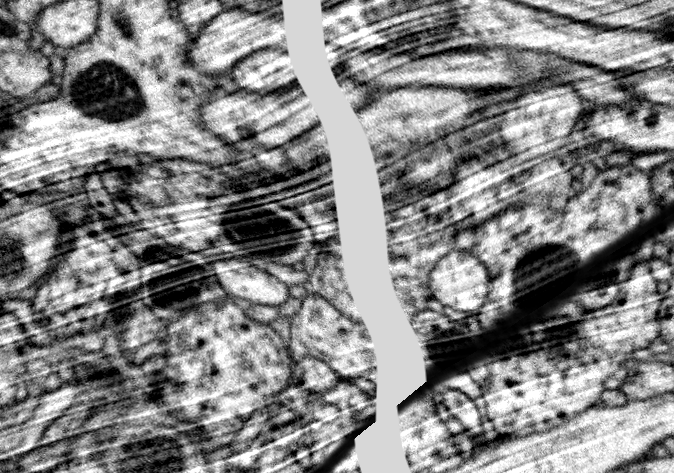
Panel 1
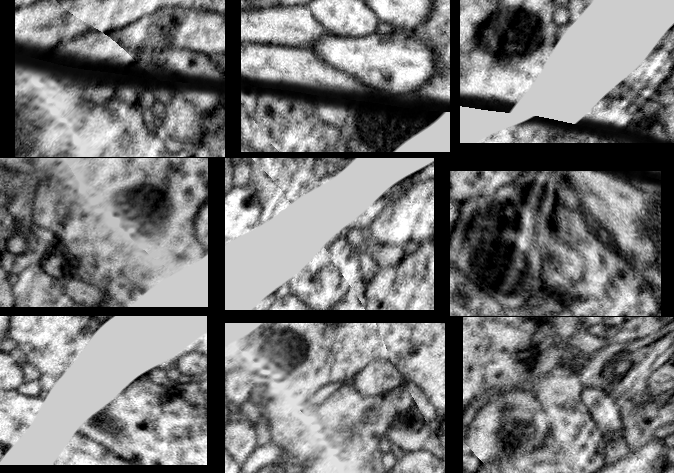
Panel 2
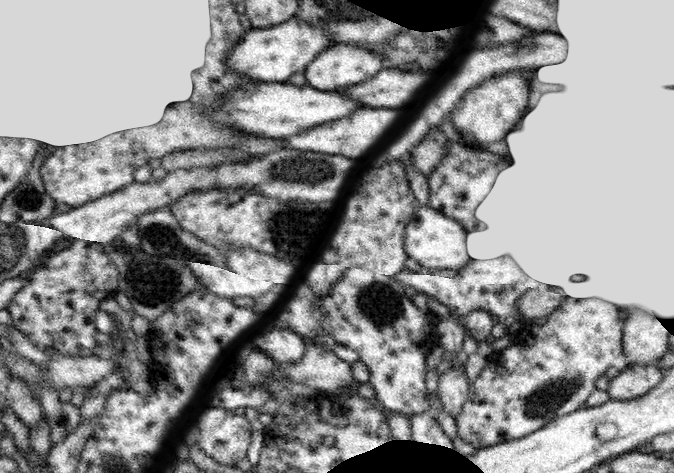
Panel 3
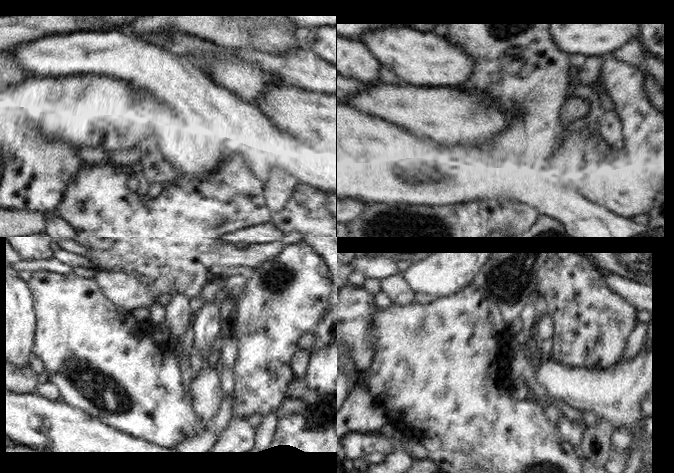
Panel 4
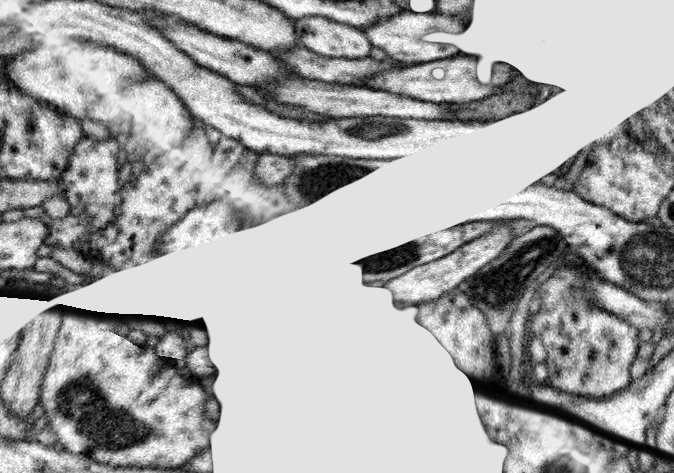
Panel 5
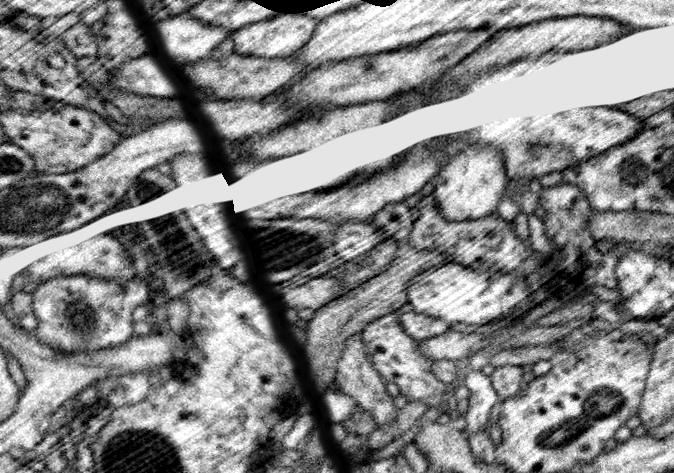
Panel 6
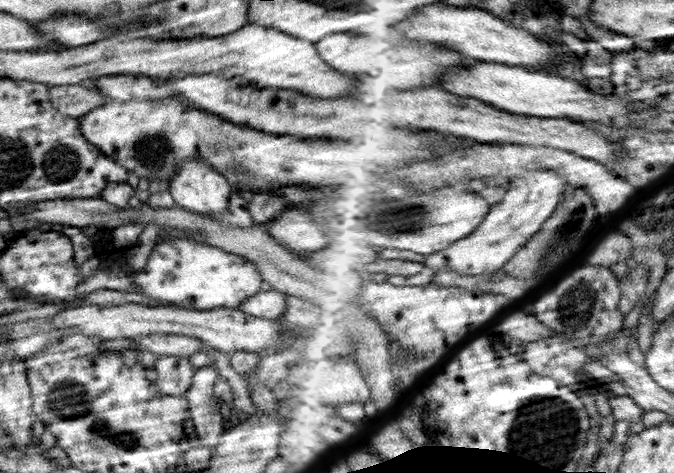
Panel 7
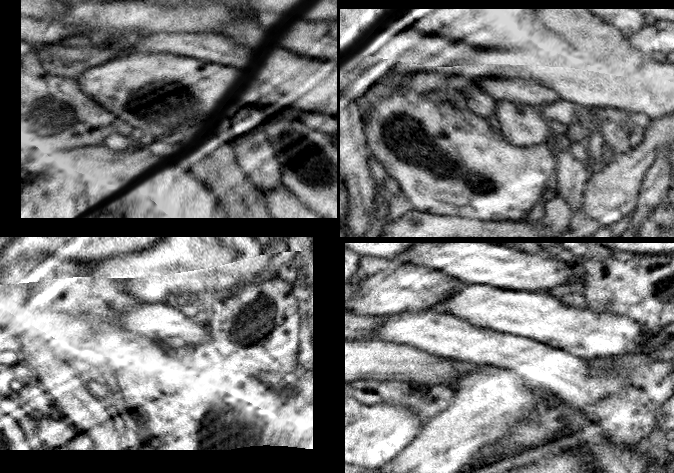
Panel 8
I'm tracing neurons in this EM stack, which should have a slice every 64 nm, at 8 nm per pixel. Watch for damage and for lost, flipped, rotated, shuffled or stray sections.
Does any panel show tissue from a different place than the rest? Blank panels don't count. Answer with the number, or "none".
none

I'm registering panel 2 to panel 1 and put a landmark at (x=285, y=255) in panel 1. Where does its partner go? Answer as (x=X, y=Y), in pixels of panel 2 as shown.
(x=379, y=147)

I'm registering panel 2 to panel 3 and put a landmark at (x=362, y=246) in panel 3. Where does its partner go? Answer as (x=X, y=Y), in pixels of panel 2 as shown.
(x=325, y=262)

